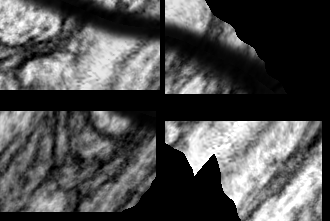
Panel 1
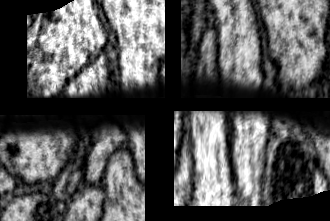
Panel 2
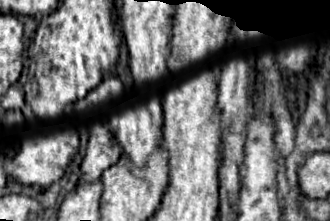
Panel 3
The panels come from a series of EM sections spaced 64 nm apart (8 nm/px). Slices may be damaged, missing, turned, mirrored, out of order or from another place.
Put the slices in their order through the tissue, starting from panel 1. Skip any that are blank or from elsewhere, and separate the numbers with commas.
1, 2, 3

